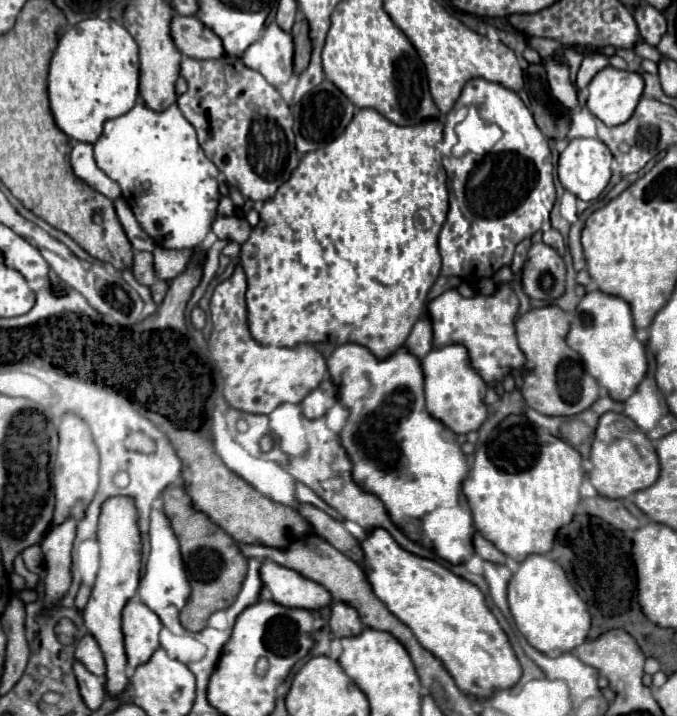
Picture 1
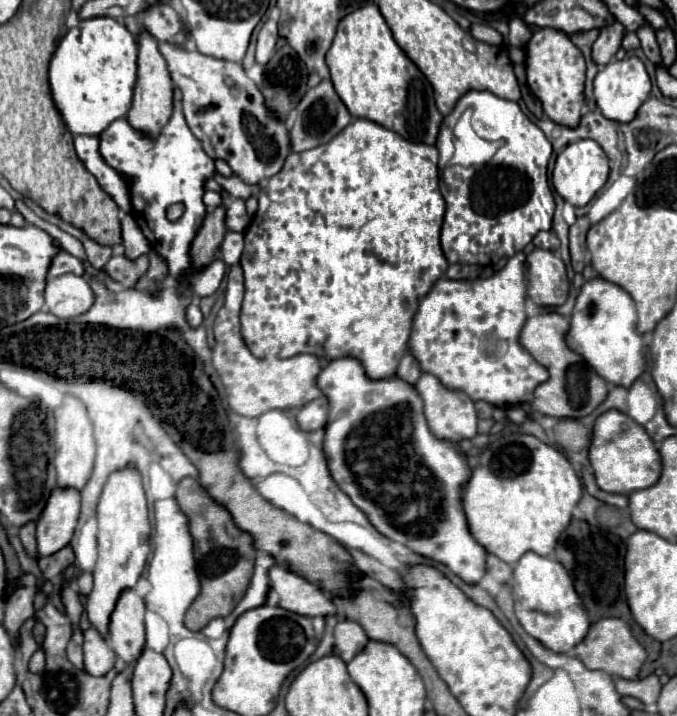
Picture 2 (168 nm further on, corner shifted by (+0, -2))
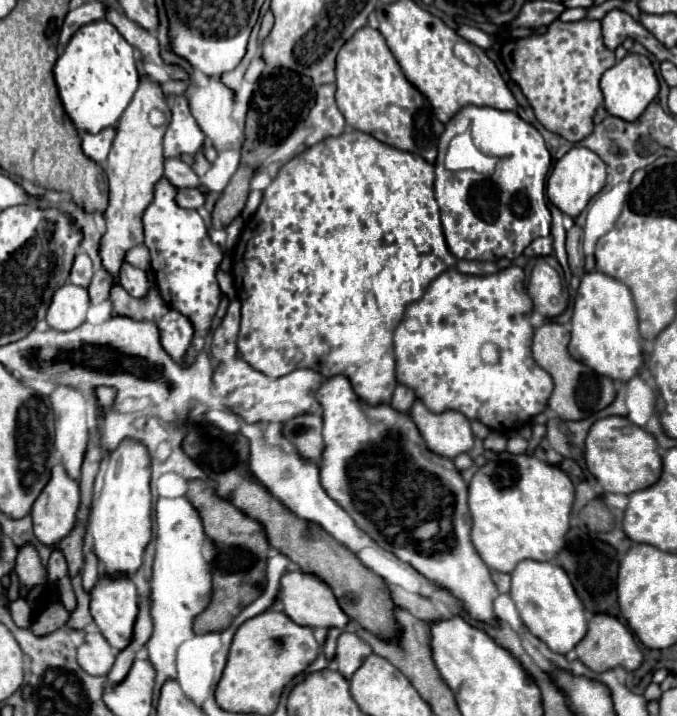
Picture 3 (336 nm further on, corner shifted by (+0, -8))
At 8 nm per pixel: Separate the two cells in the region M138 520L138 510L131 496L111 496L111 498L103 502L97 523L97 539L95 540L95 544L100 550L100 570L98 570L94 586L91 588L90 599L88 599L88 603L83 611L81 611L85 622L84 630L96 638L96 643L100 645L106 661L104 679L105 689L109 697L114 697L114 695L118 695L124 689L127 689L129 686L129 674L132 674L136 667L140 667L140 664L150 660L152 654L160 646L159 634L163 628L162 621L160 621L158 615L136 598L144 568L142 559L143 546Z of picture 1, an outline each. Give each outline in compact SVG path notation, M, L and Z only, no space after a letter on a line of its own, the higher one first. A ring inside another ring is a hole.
M119 495L106 499L100 508L95 544L100 550L100 570L91 588L91 596L81 611L85 622L84 630L96 638L106 661L105 689L114 697L129 686L126 649L122 632L121 614L128 600L135 599L142 577L144 561L143 546L138 527L138 510L131 496Z
M138 598L128 600L121 614L122 632L124 634L124 649L126 649L127 671L132 674L140 664L148 662L152 654L160 646L159 634L162 631L163 624L157 614L152 612L146 604L140 602Z

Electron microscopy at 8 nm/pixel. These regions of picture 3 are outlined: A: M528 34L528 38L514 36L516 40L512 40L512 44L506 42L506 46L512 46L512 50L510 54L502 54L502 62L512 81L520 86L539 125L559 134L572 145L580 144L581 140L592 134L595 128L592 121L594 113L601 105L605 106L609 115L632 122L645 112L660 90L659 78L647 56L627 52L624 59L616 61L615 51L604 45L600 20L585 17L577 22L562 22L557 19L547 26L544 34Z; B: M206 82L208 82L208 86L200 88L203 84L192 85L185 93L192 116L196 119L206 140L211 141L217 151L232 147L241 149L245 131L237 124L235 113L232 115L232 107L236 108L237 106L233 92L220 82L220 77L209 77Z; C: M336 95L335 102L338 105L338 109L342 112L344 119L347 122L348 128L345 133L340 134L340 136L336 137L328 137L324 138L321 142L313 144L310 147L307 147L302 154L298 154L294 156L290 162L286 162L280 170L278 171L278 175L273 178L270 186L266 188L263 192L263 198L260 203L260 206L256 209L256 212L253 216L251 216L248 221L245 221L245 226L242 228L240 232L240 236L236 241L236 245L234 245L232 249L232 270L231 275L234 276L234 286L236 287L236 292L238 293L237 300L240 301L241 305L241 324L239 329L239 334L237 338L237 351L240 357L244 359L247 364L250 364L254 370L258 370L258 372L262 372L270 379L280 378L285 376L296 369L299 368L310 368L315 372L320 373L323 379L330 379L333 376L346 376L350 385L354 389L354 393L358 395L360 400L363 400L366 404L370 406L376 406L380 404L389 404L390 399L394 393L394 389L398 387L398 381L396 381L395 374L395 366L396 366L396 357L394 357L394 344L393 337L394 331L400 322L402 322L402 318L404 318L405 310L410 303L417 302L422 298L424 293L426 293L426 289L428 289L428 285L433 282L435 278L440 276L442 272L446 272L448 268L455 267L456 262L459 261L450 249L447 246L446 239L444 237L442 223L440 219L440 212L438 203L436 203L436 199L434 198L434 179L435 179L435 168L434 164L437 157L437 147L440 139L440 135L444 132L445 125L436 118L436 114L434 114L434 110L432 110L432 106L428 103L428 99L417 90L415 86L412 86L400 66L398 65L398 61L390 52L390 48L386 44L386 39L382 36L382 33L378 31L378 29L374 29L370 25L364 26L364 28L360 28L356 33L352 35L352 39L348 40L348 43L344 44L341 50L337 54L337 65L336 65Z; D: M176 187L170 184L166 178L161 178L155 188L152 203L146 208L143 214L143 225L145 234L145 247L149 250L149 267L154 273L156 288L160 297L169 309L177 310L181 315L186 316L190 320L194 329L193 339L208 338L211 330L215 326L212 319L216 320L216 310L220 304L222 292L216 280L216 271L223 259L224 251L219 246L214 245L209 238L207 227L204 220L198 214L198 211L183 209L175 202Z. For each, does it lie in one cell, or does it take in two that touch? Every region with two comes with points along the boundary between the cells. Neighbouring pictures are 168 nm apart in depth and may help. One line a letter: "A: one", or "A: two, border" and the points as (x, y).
A: two, border (617, 61), (599, 79), (599, 87), (603, 95), (604, 104)
B: one
C: two, border (350, 129), (358, 129), (373, 135), (388, 145), (421, 155), (432, 165)
D: one

